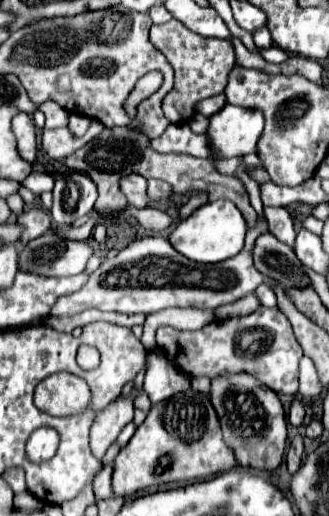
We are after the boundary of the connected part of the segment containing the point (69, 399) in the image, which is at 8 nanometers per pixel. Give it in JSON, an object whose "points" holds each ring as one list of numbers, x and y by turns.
{"points":[[57,372,35,388,35,406,53,416,79,414,89,408,91,394,83,378,69,372]]}

